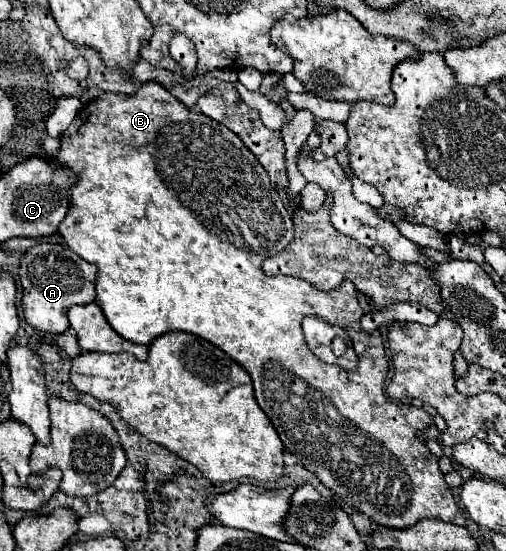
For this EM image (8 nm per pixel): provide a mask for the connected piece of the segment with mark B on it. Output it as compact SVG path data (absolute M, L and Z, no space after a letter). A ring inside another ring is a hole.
M146 82L132 96L104 92L100 98L92 100L90 104L86 104L80 110L80 114L74 118L74 122L68 126L64 136L60 138L60 150L54 156L54 160L62 168L68 168L68 170L72 170L76 174L76 182L70 184L70 208L68 208L66 218L58 226L58 232L60 232L60 236L64 238L66 246L72 252L82 256L86 262L98 266L96 300L98 300L106 320L110 322L110 326L120 336L124 336L126 340L136 342L136 344L150 344L156 336L160 336L164 332L182 330L182 332L190 332L190 334L202 336L204 340L210 340L214 346L222 348L230 358L234 358L252 376L256 402L260 404L260 408L266 412L266 416L274 424L274 428L276 428L280 440L284 442L286 450L294 452L300 458L300 462L322 480L322 484L326 484L336 494L346 498L354 506L354 510L360 510L372 522L382 524L386 528L388 526L390 528L408 528L408 526L412 526L414 522L418 522L422 518L438 518L438 520L444 520L444 522L452 522L452 524L464 526L464 514L460 512L458 504L454 502L450 486L444 482L444 474L438 468L438 458L428 452L424 440L416 438L416 432L428 428L428 424L432 422L430 416L422 408L400 406L400 404L390 402L386 398L384 383L389 371L388 359L385 358L386 350L384 350L382 336L380 336L378 330L372 332L372 334L366 334L366 332L362 334L362 330L360 330L360 316L364 312L358 306L358 298L356 298L358 290L354 288L354 284L352 282L342 282L340 286L336 286L330 292L320 292L316 286L308 284L306 280L288 278L288 276L266 276L262 272L262 262L268 256L282 252L282 248L288 246L294 240L292 214L286 210L286 204L282 202L278 190L270 182L268 172L262 168L262 164L252 156L252 152L244 146L244 142L232 130L228 130L226 126L210 120L204 114L194 114L178 98L174 98L164 86L160 86L156 82ZM308 314L318 314L324 320L328 320L330 324L338 324L338 326L346 328L348 336L352 338L356 354L358 356L366 356L366 358L360 358L360 366L358 366L356 372L346 372L346 370L342 370L338 366L326 364L326 362L318 360L308 350L308 346L304 342L302 328L300 328L302 316L308 316Z

